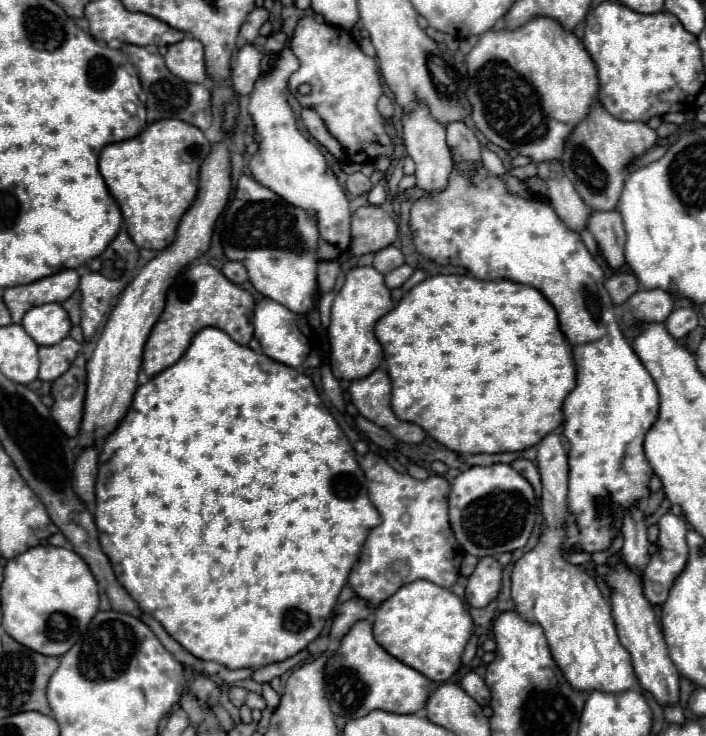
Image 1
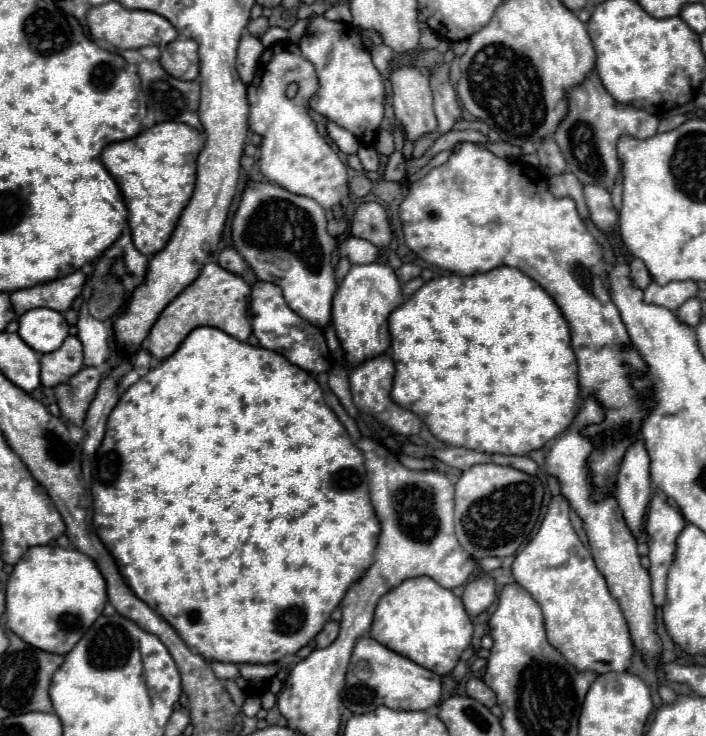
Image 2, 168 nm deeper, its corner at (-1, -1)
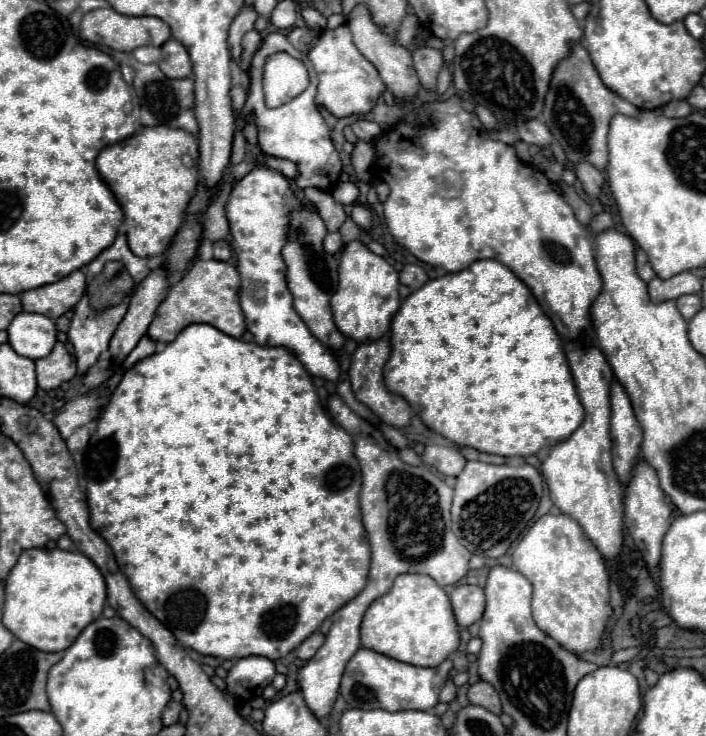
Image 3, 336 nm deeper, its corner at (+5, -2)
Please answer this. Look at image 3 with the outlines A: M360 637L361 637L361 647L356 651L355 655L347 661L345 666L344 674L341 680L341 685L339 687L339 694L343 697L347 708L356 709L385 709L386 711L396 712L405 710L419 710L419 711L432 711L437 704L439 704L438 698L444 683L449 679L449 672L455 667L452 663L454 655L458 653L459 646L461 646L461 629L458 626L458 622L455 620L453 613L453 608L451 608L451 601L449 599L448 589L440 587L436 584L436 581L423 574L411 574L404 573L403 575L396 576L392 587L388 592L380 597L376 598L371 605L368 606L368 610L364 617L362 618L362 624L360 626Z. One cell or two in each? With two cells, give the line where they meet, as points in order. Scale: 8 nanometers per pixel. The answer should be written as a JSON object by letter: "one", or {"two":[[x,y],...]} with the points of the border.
{"A":{"two":[[361,647],[366,646],[397,660],[418,666],[438,666],[447,658],[451,658]]}}

